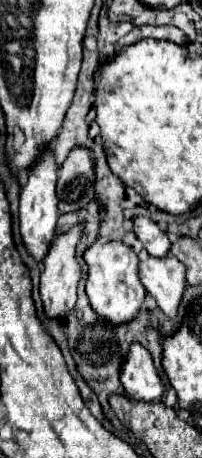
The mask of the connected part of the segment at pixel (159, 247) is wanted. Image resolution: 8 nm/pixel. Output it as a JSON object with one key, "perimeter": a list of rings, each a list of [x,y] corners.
{"perimeter":[[[146,216],[134,218],[134,232],[152,256],[164,258],[170,252],[168,234],[156,222],[152,222],[150,218],[146,218]]]}

